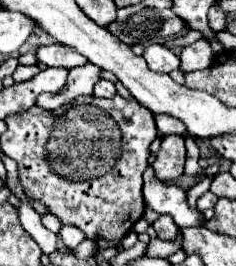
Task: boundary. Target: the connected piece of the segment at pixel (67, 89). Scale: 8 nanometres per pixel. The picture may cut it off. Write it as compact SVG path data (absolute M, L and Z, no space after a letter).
M85 63L83 67L75 67L69 71L65 87L55 95L51 95L51 93L39 95L37 105L47 111L55 111L55 109L71 103L79 95L91 95L93 85L99 81L99 75L101 75L101 69L95 67L93 63Z

